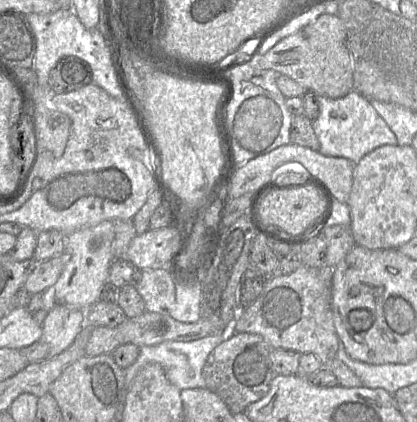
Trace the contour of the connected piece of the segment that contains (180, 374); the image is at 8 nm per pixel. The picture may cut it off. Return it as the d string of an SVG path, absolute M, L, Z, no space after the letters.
M222 331L190 342L164 341L157 345L139 347L139 355L136 361L124 369L127 391L136 374L148 363L157 363L162 366L169 382L179 390L206 388L206 383L202 376L202 369L208 355L227 339L227 335L228 331Z

